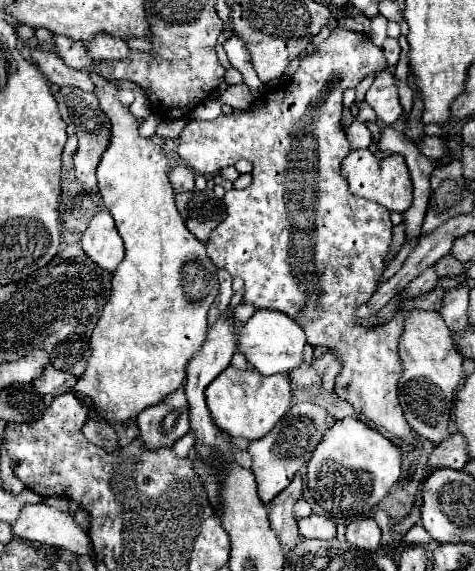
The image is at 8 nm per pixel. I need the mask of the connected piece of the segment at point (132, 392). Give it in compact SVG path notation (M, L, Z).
M54 37L54 45L66 65L92 75L92 81L98 87L96 95L100 107L112 121L110 149L104 151L96 175L104 207L112 213L116 221L118 233L122 235L126 245L126 255L112 277L112 295L90 337L92 355L86 363L84 377L78 381L76 393L92 397L94 407L100 415L104 415L102 419L114 427L136 419L142 409L164 401L184 381L186 363L206 339L208 309L218 295L218 275L216 267L206 255L206 247L186 229L184 219L174 205L174 191L168 181L168 159L162 147L138 135L138 119L118 101L118 87L112 85L112 81L106 81L90 71L90 65L96 61L86 55L82 43L66 37Z

